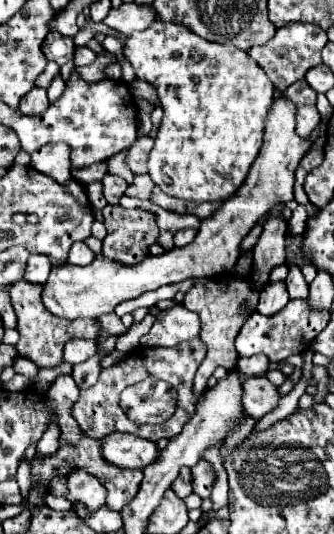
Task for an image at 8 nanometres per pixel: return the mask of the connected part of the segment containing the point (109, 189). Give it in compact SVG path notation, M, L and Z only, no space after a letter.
M108 177L108 181L106 181L106 195L104 195L106 201L110 205L118 205L118 199L122 197L124 189L126 189L126 183L120 177Z

